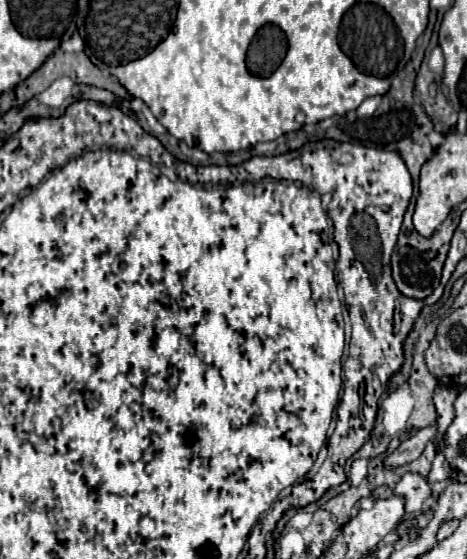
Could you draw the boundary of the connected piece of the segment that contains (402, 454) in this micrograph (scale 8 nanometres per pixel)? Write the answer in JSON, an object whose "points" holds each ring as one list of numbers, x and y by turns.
{"points":[[434,425,432,427,426,427,426,429,420,429,416,435,412,435,406,441,402,441,400,447,384,459,384,467,386,469,396,469,396,467,402,467,402,465,412,463,414,459,420,457,420,453,424,451,426,443,432,441,434,435,436,435,436,427]]}

